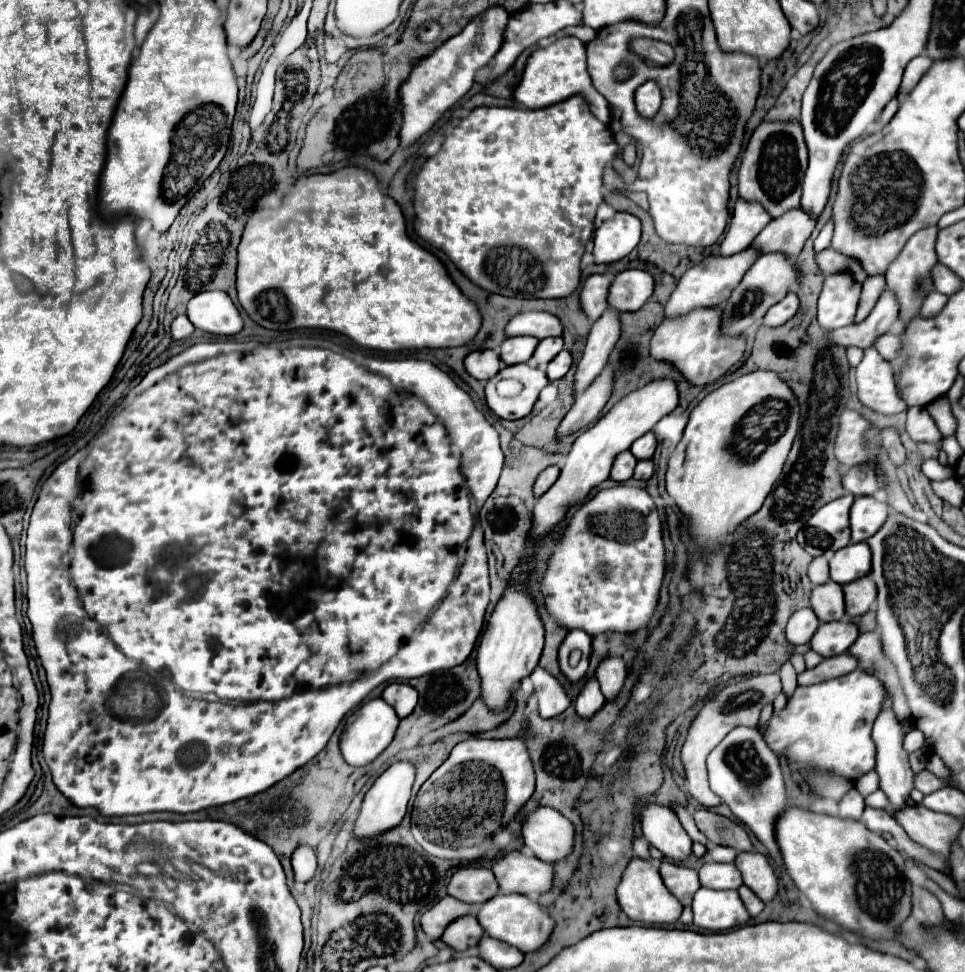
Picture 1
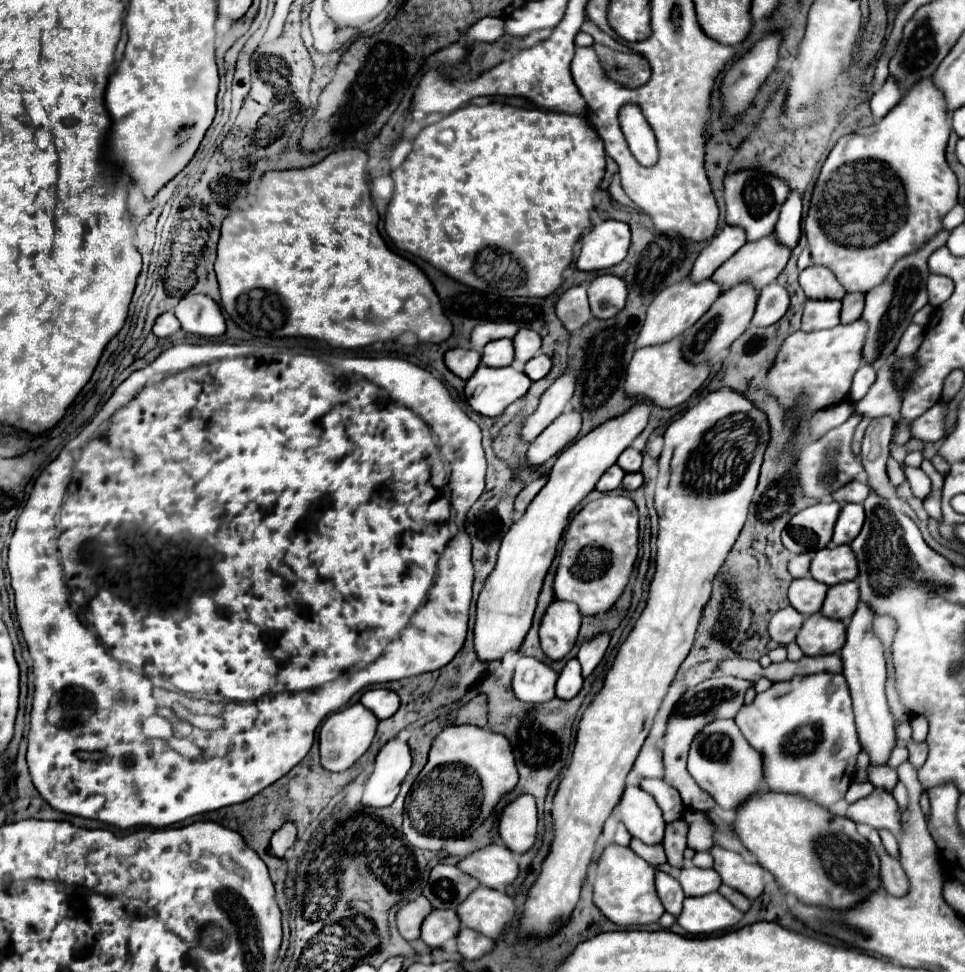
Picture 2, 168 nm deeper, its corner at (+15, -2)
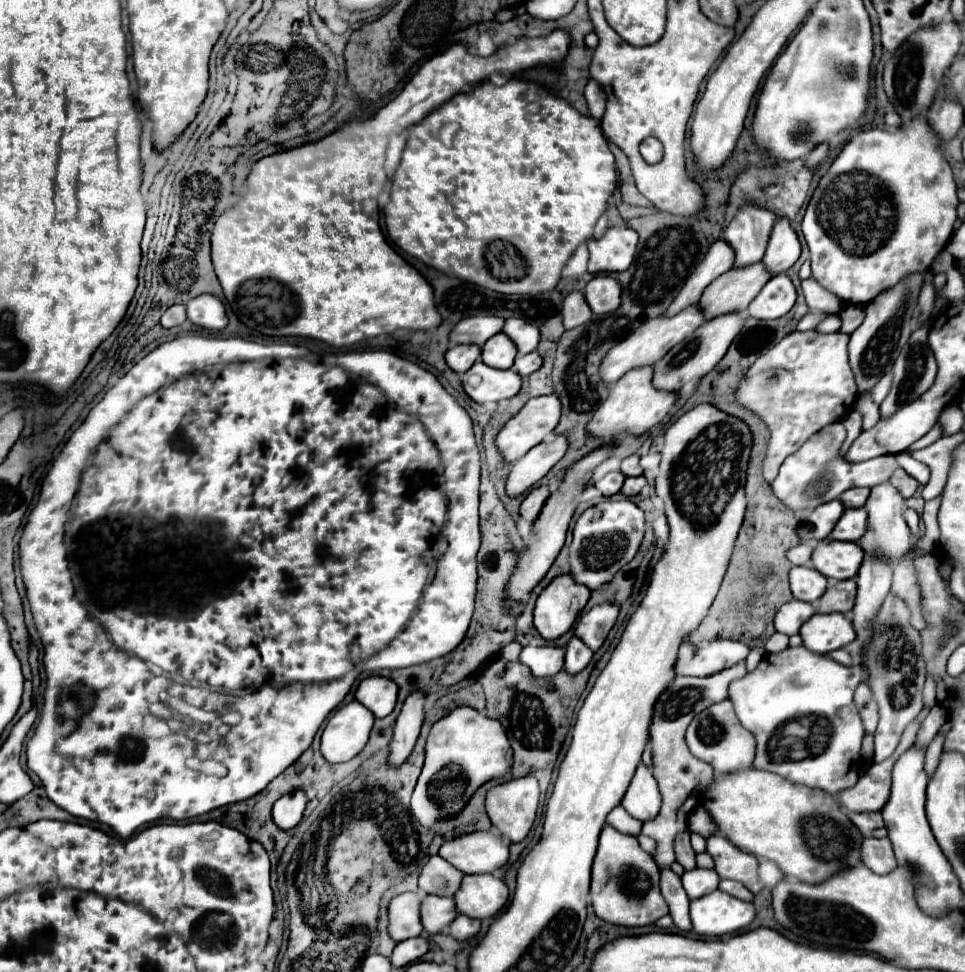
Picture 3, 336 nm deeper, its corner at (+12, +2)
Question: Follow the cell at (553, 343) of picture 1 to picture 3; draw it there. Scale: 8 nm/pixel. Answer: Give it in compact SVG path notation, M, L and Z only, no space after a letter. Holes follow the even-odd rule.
M507 318L503 332L515 342L519 354L529 354L539 346L539 330L521 318Z

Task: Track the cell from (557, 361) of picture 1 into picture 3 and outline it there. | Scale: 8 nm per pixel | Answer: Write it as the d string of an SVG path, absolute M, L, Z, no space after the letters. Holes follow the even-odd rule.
M531 352L531 354L525 354L525 356L517 356L515 364L513 364L513 370L517 370L521 376L529 376L529 374L537 372L541 366L543 366L541 354Z

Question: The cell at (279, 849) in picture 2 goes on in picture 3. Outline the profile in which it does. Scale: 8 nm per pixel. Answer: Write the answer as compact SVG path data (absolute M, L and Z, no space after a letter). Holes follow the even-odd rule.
M301 790L287 794L283 798L279 798L273 806L273 820L281 830L293 830L301 818L303 818L303 810L305 810L307 798Z

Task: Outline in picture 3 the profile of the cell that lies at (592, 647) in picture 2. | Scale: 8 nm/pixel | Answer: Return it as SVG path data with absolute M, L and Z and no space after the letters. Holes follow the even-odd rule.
M599 604L591 608L587 614L581 616L575 628L575 636L581 638L593 652L597 652L603 646L609 630L613 628L617 614L619 614L617 604Z

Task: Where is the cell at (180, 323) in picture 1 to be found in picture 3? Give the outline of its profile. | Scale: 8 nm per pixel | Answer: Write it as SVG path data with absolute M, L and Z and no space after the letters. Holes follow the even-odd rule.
M175 304L171 308L165 310L165 314L161 316L161 326L163 328L175 328L179 324L183 324L187 320L185 316L185 306L183 304Z

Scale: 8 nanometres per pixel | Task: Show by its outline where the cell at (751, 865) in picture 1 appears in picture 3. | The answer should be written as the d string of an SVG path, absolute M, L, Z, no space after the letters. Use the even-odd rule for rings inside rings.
M711 836L707 840L707 852L715 860L715 870L721 878L737 880L745 884L753 894L763 890L763 882L759 878L759 862L755 856L739 850L733 842L727 842L723 836Z

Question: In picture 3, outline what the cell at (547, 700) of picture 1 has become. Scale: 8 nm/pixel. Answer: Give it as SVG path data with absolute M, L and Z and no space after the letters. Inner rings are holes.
M525 646L519 660L531 670L535 678L547 678L563 670L563 656L565 656L563 648Z

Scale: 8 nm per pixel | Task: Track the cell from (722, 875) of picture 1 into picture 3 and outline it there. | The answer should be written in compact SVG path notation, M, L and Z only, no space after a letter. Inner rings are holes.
M693 868L693 870L685 872L681 878L683 878L683 888L691 900L715 892L721 882L721 878L719 878L719 874L715 874L715 870L705 870L705 868Z

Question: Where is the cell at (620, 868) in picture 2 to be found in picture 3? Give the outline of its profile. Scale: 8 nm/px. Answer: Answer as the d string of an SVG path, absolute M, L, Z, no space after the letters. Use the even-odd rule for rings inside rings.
M611 826L603 828L593 862L591 904L601 920L631 928L653 924L669 912L659 892L659 868L635 836L625 836Z

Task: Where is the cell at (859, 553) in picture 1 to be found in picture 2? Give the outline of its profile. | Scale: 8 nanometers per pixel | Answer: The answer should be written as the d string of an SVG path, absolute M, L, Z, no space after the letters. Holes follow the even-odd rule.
M848 544L834 546L826 550L818 550L810 564L810 574L814 580L834 586L846 580L854 580L858 574L856 556L852 554L852 548Z

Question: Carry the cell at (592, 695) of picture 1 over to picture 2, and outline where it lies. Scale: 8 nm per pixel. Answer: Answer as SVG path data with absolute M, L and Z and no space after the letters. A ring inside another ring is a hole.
M572 658L564 666L564 670L560 672L560 678L556 682L556 696L562 700L570 700L580 692L580 688L582 688L580 662L576 658Z

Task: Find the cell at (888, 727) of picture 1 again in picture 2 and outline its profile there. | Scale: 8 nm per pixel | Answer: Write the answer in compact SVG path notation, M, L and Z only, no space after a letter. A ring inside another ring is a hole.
M860 604L848 624L848 640L842 648L844 662L844 678L852 692L854 716L858 726L858 738L864 750L870 754L872 764L886 764L892 746L896 744L896 732L892 722L892 712L888 710L888 702L884 698L884 682L886 682L886 666L884 666L884 648L874 628L874 612L868 604Z

